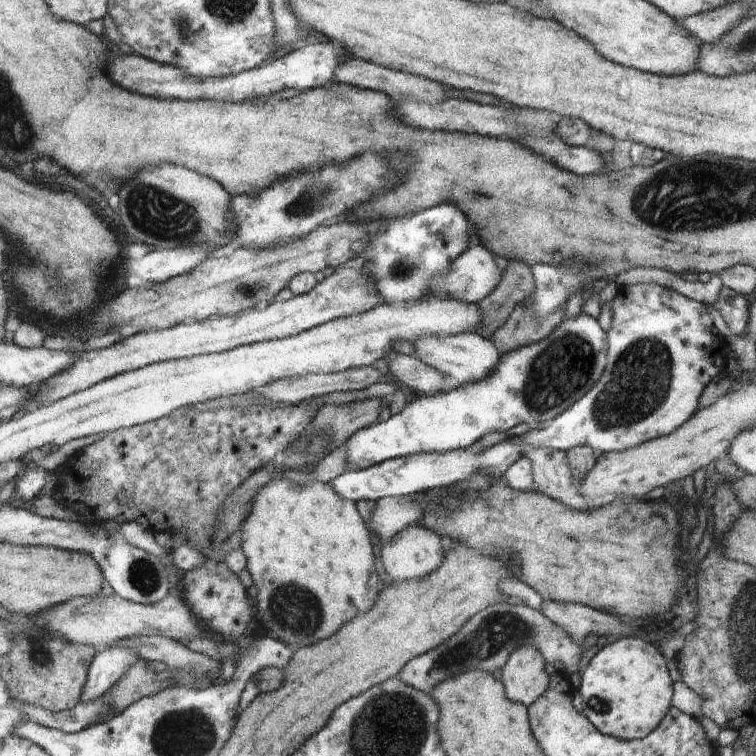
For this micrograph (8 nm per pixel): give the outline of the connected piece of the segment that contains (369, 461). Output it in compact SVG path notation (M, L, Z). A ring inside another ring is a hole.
M583 313L566 318L540 342L516 348L508 354L502 354L499 366L484 380L461 384L457 389L434 394L434 396L416 398L414 402L407 404L400 414L390 416L386 422L374 424L352 434L346 440L348 466L354 470L366 469L389 459L464 449L476 444L478 440L487 436L488 432L505 433L518 424L531 425L546 420L550 421L559 416L560 412L568 411L572 404L578 402L582 396L587 395L595 387L606 367L606 348L608 348L606 334L596 319Z

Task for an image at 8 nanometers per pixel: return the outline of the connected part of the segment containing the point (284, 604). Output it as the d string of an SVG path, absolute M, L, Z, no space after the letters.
M286 476L262 486L252 498L252 510L241 523L241 550L258 590L258 614L268 632L291 648L306 647L331 638L350 620L368 612L376 602L376 558L370 532L352 500L340 498L328 483L318 480L294 484Z

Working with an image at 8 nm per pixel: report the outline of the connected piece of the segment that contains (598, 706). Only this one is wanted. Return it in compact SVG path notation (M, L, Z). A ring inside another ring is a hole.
M625 637L603 646L582 671L580 686L576 690L584 701L584 716L599 732L621 740L641 740L651 735L670 711L672 680L666 668L666 660L654 644L640 638Z

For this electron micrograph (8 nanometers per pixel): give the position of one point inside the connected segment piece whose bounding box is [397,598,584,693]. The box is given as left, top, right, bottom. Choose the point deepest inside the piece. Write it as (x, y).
(484, 643)

